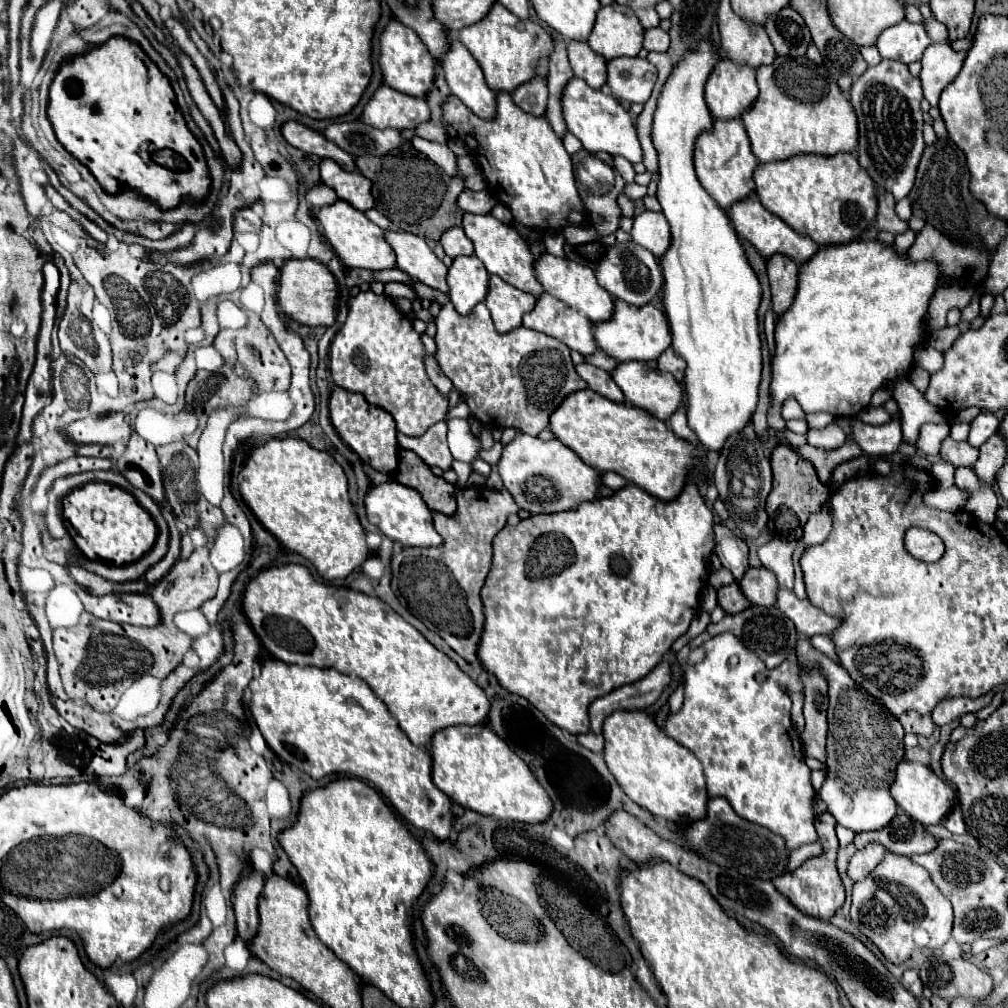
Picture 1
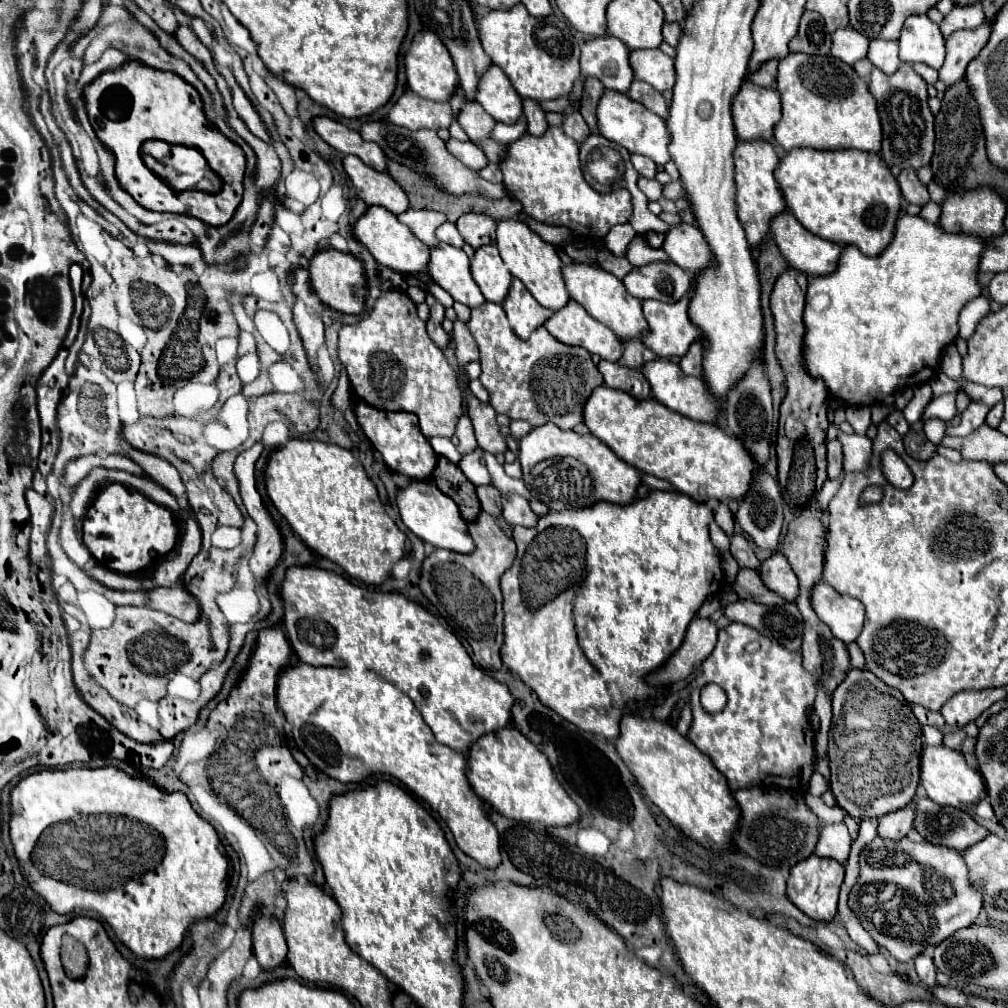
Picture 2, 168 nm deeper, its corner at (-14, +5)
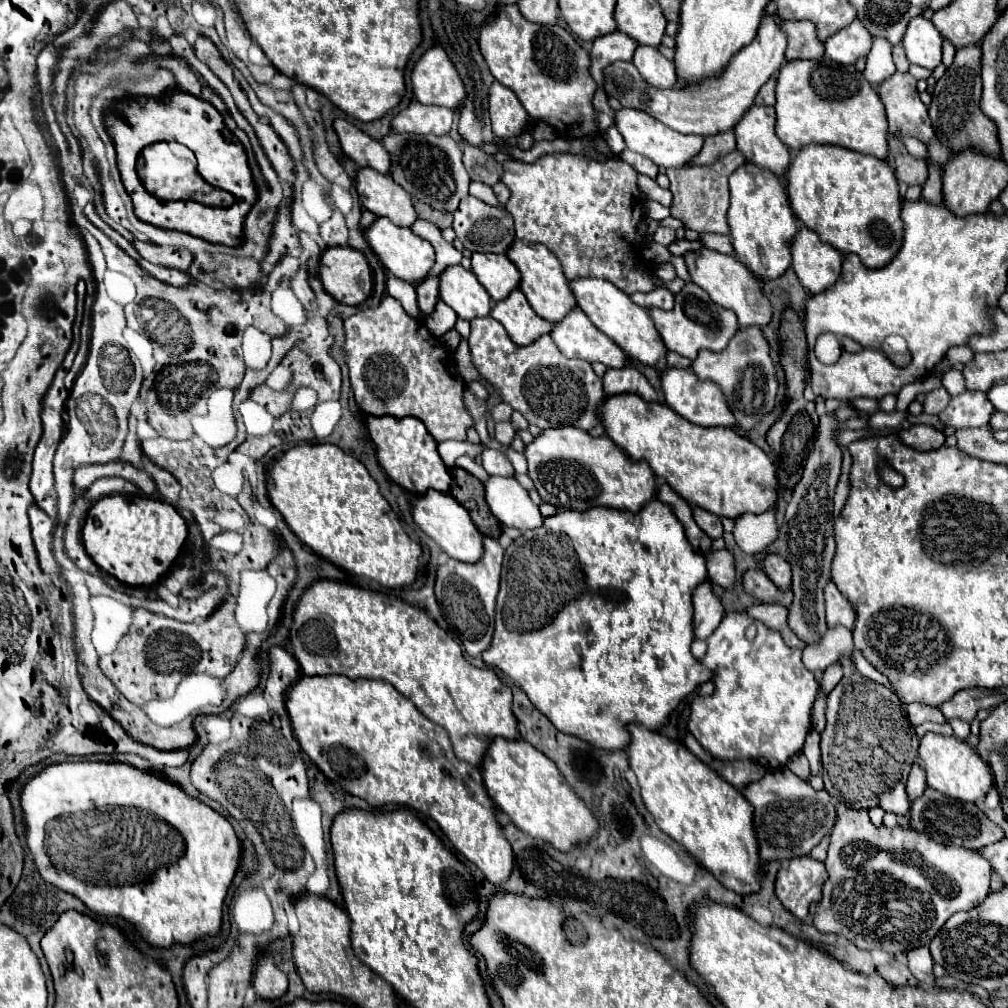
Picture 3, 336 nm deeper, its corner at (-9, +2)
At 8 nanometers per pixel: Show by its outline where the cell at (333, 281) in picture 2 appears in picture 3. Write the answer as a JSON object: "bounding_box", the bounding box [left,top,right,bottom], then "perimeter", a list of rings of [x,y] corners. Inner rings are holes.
{"bounding_box":[318,247,372,305],"perimeter":[[[330,247],[320,259],[318,277],[324,291],[344,305],[360,305],[372,291],[368,261],[352,247]]]}

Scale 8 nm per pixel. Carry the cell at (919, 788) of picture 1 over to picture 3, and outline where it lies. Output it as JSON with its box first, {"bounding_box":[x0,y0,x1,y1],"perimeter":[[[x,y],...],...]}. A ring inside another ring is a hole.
{"bounding_box":[918,733,994,803],"perimeter":[[[926,733],[920,739],[918,749],[918,765],[922,765],[926,773],[926,785],[946,797],[966,801],[966,803],[980,803],[984,801],[986,793],[994,787],[990,767],[980,759],[980,755],[962,739],[958,737],[944,737],[936,733]]]}

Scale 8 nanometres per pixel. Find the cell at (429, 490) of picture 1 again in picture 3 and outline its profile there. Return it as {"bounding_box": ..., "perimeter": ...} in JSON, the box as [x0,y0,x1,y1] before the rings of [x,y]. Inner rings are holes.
{"bounding_box":[448,467,500,537],"perimeter":[[[460,467],[450,469],[450,473],[452,473],[452,485],[450,485],[448,493],[470,513],[474,525],[478,527],[478,531],[482,535],[500,537],[498,521],[494,519],[494,515],[490,513],[490,509],[484,501],[482,483]]]}

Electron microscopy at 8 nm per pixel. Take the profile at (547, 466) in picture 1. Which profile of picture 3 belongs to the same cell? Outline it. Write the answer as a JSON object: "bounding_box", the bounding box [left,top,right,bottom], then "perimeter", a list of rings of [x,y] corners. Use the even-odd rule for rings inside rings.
{"bounding_box":[524,429,656,511],"perimeter":[[[546,429],[526,445],[524,457],[534,489],[558,511],[586,511],[598,505],[638,511],[656,491],[656,477],[648,465],[630,461],[608,437],[590,437],[582,429]]]}

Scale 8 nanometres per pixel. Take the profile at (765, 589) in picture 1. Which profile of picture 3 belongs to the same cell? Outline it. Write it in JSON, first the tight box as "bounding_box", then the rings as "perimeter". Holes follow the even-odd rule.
{"bounding_box":[762,553,792,589],"perimeter":[[[766,553],[762,561],[762,571],[770,577],[770,581],[774,581],[774,585],[778,585],[778,589],[790,589],[792,573],[790,573],[790,565],[782,555]]]}

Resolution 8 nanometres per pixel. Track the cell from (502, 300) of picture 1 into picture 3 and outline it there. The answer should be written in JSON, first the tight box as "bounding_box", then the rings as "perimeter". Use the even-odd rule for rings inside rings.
{"bounding_box":[490,289,554,345],"perimeter":[[[514,289],[506,299],[494,303],[490,315],[504,325],[516,345],[530,345],[554,327],[550,321],[538,317],[520,289]]]}

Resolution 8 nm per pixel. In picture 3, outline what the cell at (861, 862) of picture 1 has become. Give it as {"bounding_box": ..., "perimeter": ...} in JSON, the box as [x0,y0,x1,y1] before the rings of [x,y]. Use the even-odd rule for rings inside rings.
{"bounding_box":[906,763,926,803],"perimeter":[[[914,763],[912,771],[910,771],[910,779],[908,779],[908,783],[906,783],[906,795],[910,797],[910,803],[916,801],[918,797],[922,797],[924,789],[926,789],[926,777],[924,777],[924,771]]]}

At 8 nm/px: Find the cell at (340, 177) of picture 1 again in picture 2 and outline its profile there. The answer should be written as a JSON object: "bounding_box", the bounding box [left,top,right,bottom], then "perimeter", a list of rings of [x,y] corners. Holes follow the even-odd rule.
{"bounding_box":[343,156,409,214],"perimeter":[[[345,156],[343,168],[355,186],[357,196],[365,204],[383,206],[393,214],[403,214],[409,208],[405,190],[387,172],[375,172],[357,156]]]}

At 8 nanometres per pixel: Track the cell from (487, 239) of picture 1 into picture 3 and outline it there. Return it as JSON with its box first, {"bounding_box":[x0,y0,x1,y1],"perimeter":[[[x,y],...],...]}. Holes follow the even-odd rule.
{"bounding_box":[506,239,576,323],"perimeter":[[[514,239],[506,251],[506,257],[516,265],[520,273],[520,291],[530,301],[530,307],[550,323],[558,323],[576,305],[576,299],[568,287],[568,279],[562,273],[558,259],[544,247],[532,241]]]}

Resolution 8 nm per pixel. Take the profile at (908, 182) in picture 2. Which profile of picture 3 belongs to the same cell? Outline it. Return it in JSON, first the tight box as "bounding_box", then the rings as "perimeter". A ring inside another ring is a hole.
{"bounding_box":[890,141,928,185],"perimeter":[[[890,141],[890,151],[896,159],[896,179],[900,183],[910,185],[924,185],[928,179],[928,165],[924,161],[914,159],[900,141]]]}

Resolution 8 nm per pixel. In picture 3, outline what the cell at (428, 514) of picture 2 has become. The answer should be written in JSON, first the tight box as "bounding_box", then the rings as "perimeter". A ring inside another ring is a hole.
{"bounding_box":[412,489,484,563],"perimeter":[[[428,489],[426,493],[418,495],[412,505],[412,519],[414,523],[438,543],[438,547],[452,559],[464,561],[464,563],[476,563],[482,557],[482,539],[484,535],[474,527],[468,511],[458,505],[448,493],[440,493],[434,489]]]}

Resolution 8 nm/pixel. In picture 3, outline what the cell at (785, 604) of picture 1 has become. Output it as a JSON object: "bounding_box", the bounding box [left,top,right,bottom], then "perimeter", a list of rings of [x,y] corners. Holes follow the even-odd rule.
{"bounding_box":[824,581,856,629],"perimeter":[[[830,581],[824,589],[824,599],[826,599],[826,619],[830,627],[846,627],[852,629],[856,621],[856,613],[848,599],[836,589],[836,585]]]}

